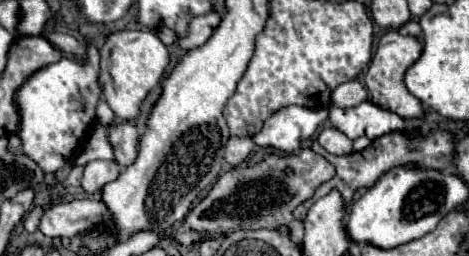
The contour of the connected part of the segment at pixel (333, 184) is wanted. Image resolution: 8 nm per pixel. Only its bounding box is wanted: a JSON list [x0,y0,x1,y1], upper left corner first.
[293,132,453,220]

